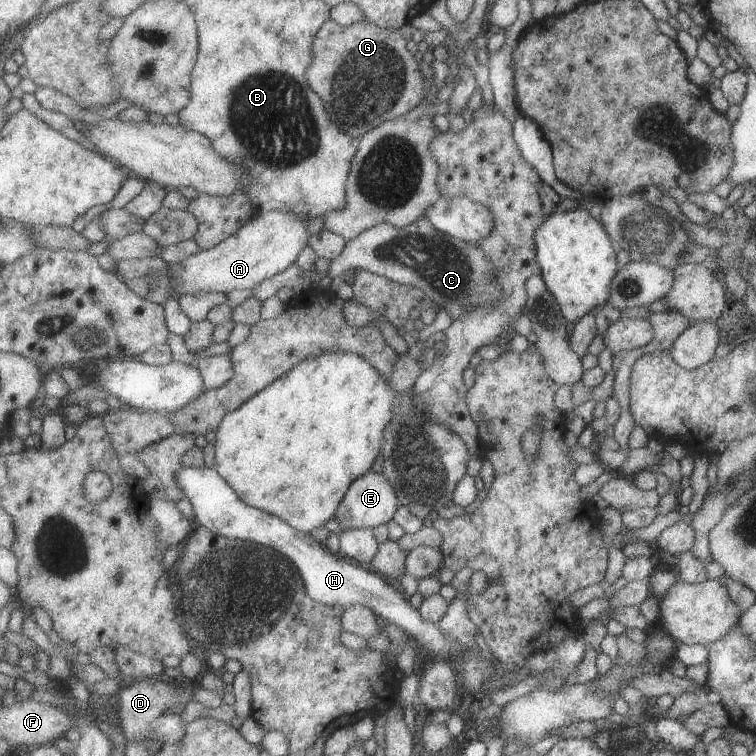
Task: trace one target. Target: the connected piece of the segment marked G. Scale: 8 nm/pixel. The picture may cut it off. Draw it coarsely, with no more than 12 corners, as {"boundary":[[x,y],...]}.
{"boundary":[[332,18],[309,84],[363,138],[425,99],[400,30]]}

